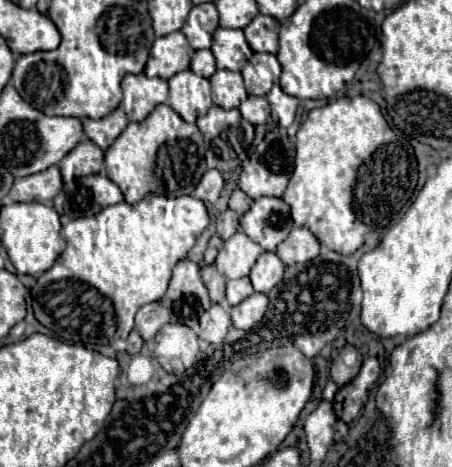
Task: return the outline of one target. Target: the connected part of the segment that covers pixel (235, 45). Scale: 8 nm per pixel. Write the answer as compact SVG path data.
M219 27L213 33L211 51L217 59L217 69L229 69L229 71L241 71L243 65L253 55L241 29L223 29L223 27Z

